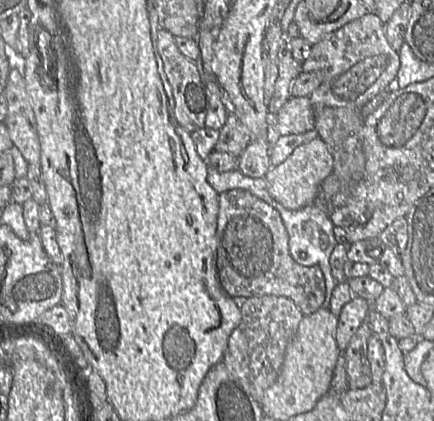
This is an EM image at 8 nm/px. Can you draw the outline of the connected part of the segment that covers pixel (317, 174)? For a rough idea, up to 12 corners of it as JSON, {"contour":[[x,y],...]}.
{"contour":[[326,143],[297,147],[264,178],[274,200],[299,210],[333,173]]}

